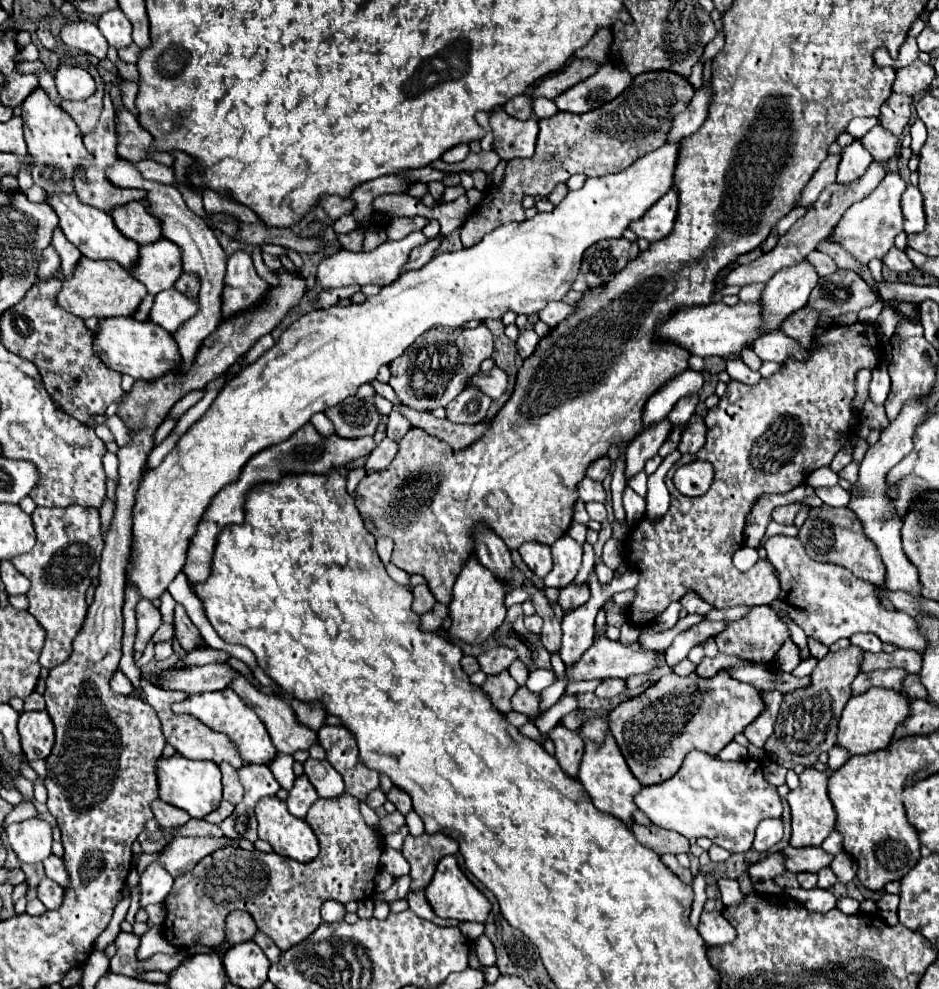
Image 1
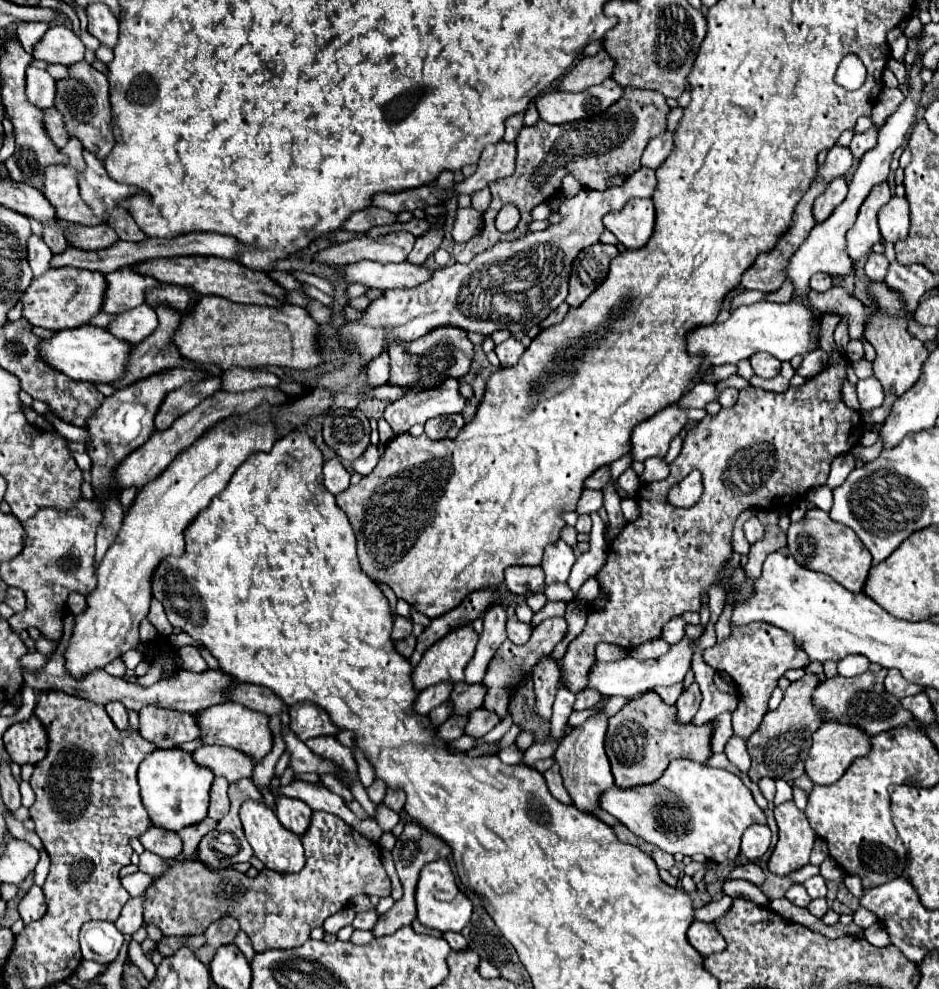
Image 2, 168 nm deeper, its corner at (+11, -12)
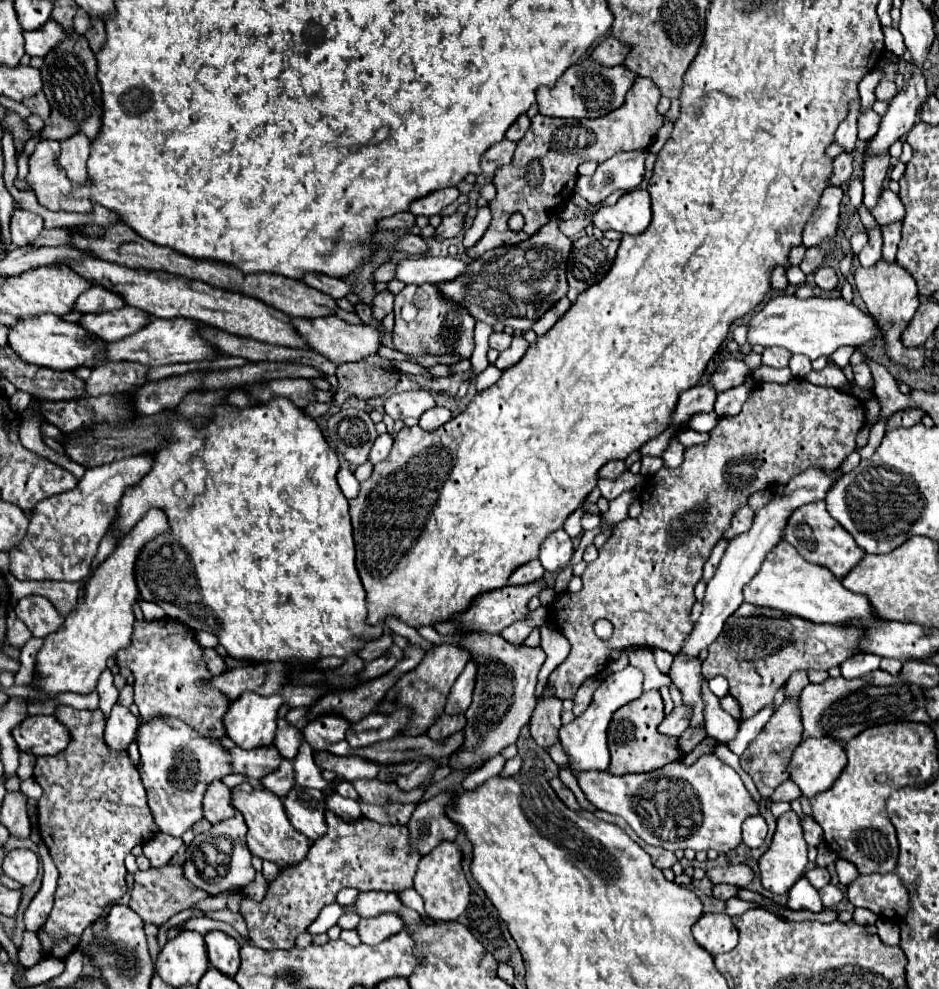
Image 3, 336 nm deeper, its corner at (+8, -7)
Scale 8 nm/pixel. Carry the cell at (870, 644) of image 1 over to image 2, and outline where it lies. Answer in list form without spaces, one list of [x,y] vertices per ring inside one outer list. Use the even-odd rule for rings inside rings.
[[[847,656],[839,662],[839,674],[845,676],[845,678],[853,678],[853,676],[859,676],[863,672],[869,670],[869,660],[865,656]]]

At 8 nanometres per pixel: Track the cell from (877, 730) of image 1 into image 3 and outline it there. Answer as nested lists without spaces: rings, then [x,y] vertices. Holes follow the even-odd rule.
[[[808,737],[794,751],[790,779],[800,787],[802,795],[812,797],[826,791],[840,777],[846,763],[846,747],[840,739]]]

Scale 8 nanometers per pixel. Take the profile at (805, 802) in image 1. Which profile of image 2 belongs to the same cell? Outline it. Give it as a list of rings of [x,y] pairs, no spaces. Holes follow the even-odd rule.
[[[793,800],[775,806],[773,812],[779,826],[779,840],[767,862],[767,870],[785,878],[809,862],[815,832],[807,822],[805,812],[799,812]]]

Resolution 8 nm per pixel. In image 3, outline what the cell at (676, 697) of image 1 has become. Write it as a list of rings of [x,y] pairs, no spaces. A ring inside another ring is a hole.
[[[648,691],[640,699],[630,701],[628,705],[620,707],[610,721],[608,727],[608,749],[612,755],[610,769],[612,775],[626,775],[626,773],[648,773],[660,769],[662,765],[676,761],[682,757],[678,749],[678,737],[660,735],[656,727],[664,719],[664,701],[658,691]]]

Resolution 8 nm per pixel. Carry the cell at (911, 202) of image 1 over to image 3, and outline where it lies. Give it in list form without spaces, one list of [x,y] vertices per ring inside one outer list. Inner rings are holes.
[[[884,189],[880,205],[874,209],[872,215],[878,221],[878,225],[884,227],[884,225],[892,225],[896,221],[902,221],[906,217],[906,209],[896,193],[892,193],[890,189]]]

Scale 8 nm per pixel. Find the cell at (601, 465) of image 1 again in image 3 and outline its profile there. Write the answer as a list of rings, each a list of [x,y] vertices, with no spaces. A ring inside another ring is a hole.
[[[608,461],[602,469],[600,469],[600,477],[604,477],[604,479],[616,479],[618,475],[622,475],[622,471],[624,471],[626,467],[624,467],[624,461]]]

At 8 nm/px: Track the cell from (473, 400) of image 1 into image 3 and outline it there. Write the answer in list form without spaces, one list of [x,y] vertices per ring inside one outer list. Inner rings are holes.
[[[434,407],[420,417],[420,427],[424,431],[434,431],[452,419],[452,411],[446,407]]]

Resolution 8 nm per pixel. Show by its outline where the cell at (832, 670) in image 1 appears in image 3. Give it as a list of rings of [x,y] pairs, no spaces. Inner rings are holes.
[[[786,697],[784,703],[776,709],[776,713],[770,717],[770,721],[764,725],[760,735],[746,747],[746,751],[740,757],[740,765],[746,773],[752,775],[758,791],[762,797],[770,797],[772,791],[788,779],[788,763],[792,761],[792,753],[802,741],[802,713],[800,713],[800,697]]]

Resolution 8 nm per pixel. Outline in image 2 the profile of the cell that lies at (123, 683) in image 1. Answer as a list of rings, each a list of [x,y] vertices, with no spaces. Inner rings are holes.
[[[109,702],[109,704],[105,704],[105,710],[107,710],[109,718],[113,720],[113,724],[115,724],[119,730],[125,730],[125,728],[129,726],[129,722],[127,722],[127,710],[123,708],[123,704]]]

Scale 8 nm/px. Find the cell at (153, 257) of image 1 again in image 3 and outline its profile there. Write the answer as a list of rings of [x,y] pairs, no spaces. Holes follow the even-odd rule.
[[[92,285],[90,291],[86,291],[86,295],[78,297],[76,311],[80,311],[80,313],[102,313],[102,311],[120,309],[124,305],[126,305],[126,301],[122,299],[122,295],[118,295],[106,287]]]

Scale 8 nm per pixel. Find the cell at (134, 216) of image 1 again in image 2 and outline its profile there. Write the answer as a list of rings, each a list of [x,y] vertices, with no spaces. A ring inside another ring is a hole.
[[[73,224],[71,226],[71,236],[75,236],[75,240],[67,240],[67,244],[75,246],[75,248],[81,248],[81,250],[109,248],[113,242],[119,240],[117,232],[107,224],[99,224],[99,226]]]

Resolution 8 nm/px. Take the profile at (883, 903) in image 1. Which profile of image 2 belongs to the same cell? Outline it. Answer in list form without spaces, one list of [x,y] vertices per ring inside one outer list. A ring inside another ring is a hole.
[[[857,908],[857,912],[853,914],[853,922],[861,928],[869,928],[877,922],[877,916],[873,912],[867,912],[865,908]]]

